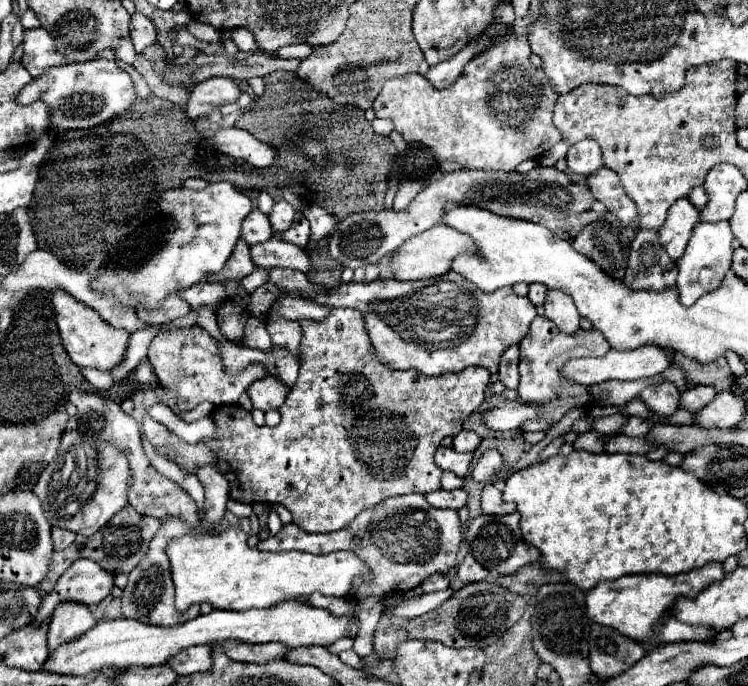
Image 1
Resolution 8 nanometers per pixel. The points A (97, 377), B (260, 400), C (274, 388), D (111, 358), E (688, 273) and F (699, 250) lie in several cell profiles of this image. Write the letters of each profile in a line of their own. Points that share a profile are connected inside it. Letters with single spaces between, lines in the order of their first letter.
A
B C
D
E F

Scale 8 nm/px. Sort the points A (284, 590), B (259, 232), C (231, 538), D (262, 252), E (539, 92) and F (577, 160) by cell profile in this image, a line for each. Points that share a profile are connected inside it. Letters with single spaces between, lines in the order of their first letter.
A C
B
D
E
F

